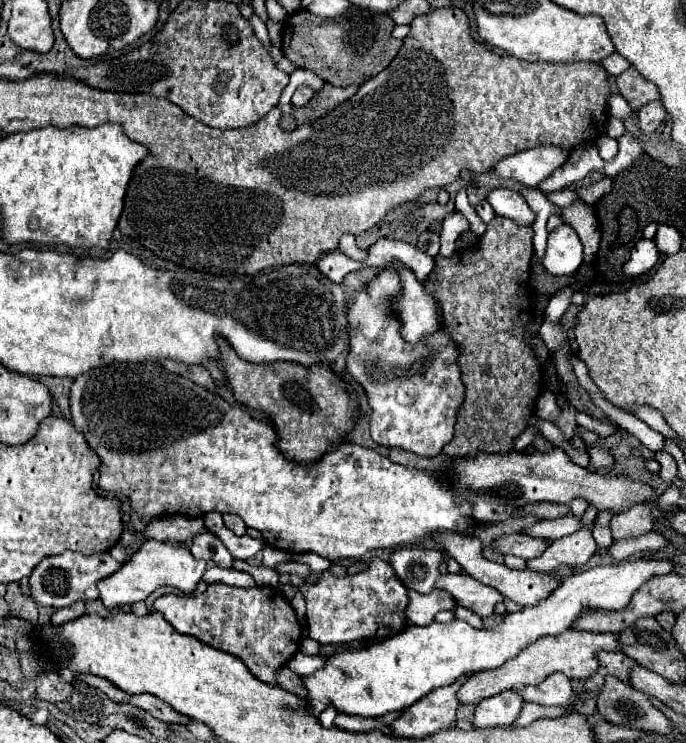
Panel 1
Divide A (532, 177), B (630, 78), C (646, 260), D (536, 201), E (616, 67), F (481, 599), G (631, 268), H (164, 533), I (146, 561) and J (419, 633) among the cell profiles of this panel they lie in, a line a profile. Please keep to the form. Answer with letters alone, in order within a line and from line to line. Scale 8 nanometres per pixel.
A
B
C G
D
E
F
H
I
J

